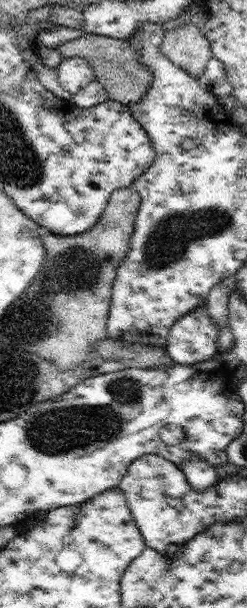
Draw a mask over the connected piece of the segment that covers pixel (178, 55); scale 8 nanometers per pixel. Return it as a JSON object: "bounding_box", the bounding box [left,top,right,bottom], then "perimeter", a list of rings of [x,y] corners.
{"bounding_box":[160,24,212,78],"perimeter":[[[181,24],[164,33],[160,50],[190,76],[203,78],[205,66],[212,56],[210,41],[194,24]]]}

